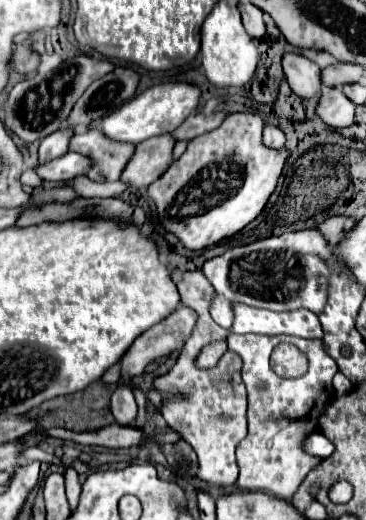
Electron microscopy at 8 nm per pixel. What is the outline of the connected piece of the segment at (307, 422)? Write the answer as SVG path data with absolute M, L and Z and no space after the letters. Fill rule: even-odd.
M231 334L227 338L229 350L237 352L243 358L243 382L247 386L247 420L249 434L237 446L237 464L239 464L239 480L237 484L243 490L265 490L273 496L291 500L295 490L301 486L305 476L321 464L319 456L311 456L303 450L303 440L319 430L319 416L333 400L333 376L337 374L335 360L325 352L321 340L305 340L297 336L237 336ZM281 344L295 344L307 358L309 370L301 378L281 378L271 366L271 350Z

